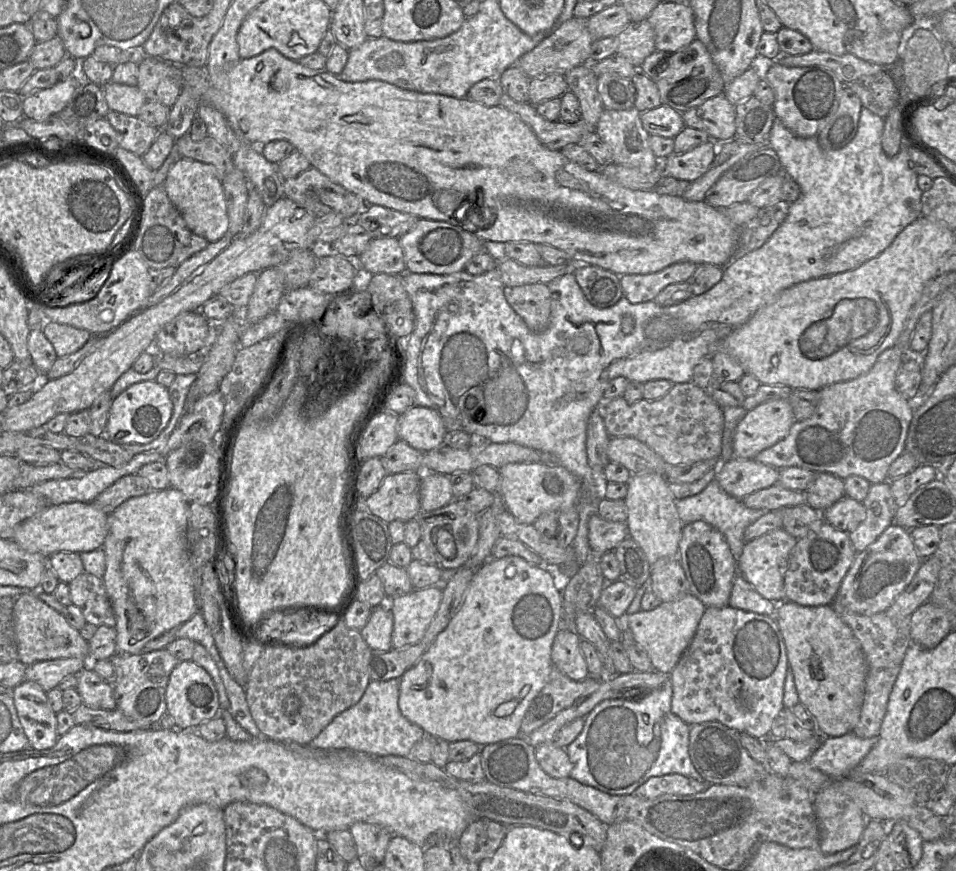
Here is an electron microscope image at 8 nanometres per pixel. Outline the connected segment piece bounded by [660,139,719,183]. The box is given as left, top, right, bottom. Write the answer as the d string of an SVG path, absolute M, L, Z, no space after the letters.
M712 139L682 154L671 154L660 160L664 175L693 182L704 175L712 164L718 144Z

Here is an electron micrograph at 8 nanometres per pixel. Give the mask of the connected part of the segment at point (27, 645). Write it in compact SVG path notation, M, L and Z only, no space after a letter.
M29 594L20 595L13 608L14 631L19 660L25 665L58 658L89 658L89 645L64 618L41 599Z

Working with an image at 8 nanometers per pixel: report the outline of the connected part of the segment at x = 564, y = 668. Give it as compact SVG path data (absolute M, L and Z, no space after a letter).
M560 628L552 644L553 666L573 680L584 680L589 676L580 641L581 637L574 629Z

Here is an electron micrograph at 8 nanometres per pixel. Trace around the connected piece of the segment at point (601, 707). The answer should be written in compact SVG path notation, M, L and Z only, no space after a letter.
M671 679L639 700L607 699L597 704L585 717L585 724L576 739L565 747L573 769L570 777L611 795L632 794L649 778L682 774L704 781L689 754L690 725L671 711L673 688Z

